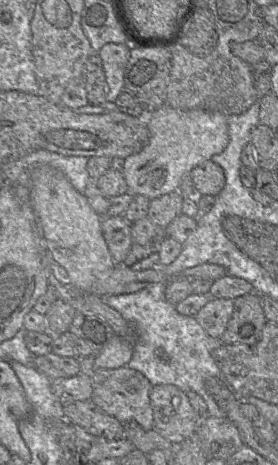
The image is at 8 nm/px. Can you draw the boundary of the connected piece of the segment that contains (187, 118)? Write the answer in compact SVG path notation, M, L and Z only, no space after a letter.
M164 104L148 114L145 121L149 131L148 142L140 152L124 159L122 174L128 185L128 193L145 196L149 200L177 191L182 179L193 168L222 153L229 142L227 116L219 112L180 110Z

